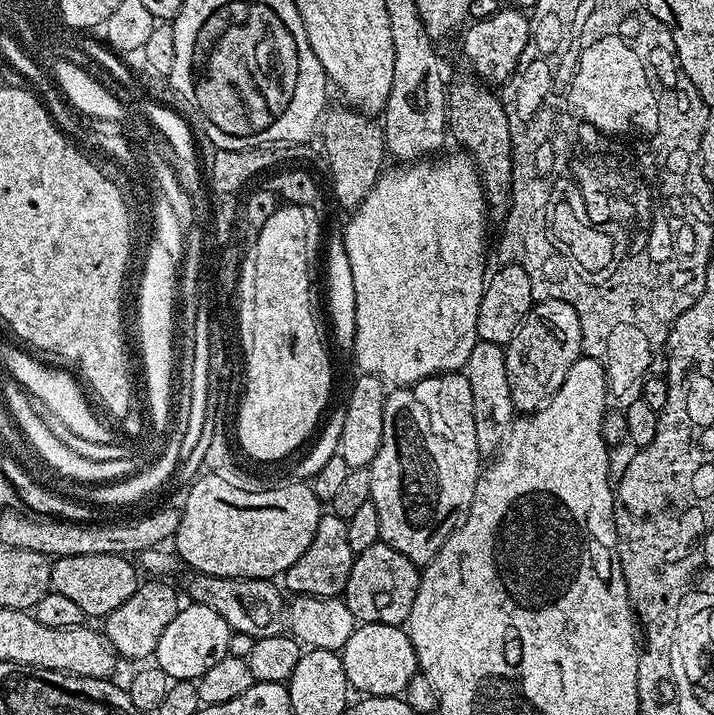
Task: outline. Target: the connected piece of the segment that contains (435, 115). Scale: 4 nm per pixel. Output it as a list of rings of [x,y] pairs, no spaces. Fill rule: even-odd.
[[[395,36],[394,46],[396,47],[396,53],[394,54],[394,86],[390,88],[390,98],[386,102],[386,106],[384,107],[384,111],[382,113],[382,127],[384,129],[384,147],[386,149],[387,155],[391,157],[391,159],[392,156],[394,159],[396,159],[393,161],[415,162],[431,157],[433,154],[439,153],[441,151],[441,149],[439,150],[439,148],[442,147],[444,144],[444,136],[446,140],[446,133],[448,132],[448,105],[446,103],[446,83],[444,84],[444,76],[442,73],[440,73],[440,60],[438,57],[436,57],[438,48],[431,36],[428,36],[426,38],[426,50],[424,50],[424,52],[420,52],[420,50],[408,50],[408,52],[406,52],[406,50],[402,50],[402,48],[397,48],[398,40],[400,40],[400,38],[398,38],[398,36]]]

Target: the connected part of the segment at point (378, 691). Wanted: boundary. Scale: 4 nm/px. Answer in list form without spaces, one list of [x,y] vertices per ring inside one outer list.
[[[360,624],[350,638],[346,638],[339,654],[349,685],[364,696],[400,696],[418,671],[407,631],[394,624]]]

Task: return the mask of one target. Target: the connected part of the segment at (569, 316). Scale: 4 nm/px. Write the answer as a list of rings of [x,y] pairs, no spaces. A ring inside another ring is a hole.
[[[562,300],[533,303],[522,326],[504,348],[506,382],[510,382],[510,398],[517,413],[531,414],[543,408],[544,403],[558,391],[570,366],[579,360],[582,351],[582,327],[574,306]]]

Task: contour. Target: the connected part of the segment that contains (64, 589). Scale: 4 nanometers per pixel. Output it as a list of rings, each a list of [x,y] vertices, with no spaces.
[[[78,554],[77,556],[58,556],[52,560],[51,591],[70,598],[77,606],[82,606],[85,617],[103,618],[108,616],[130,594],[134,594],[138,583],[138,568],[127,555],[114,554]]]

